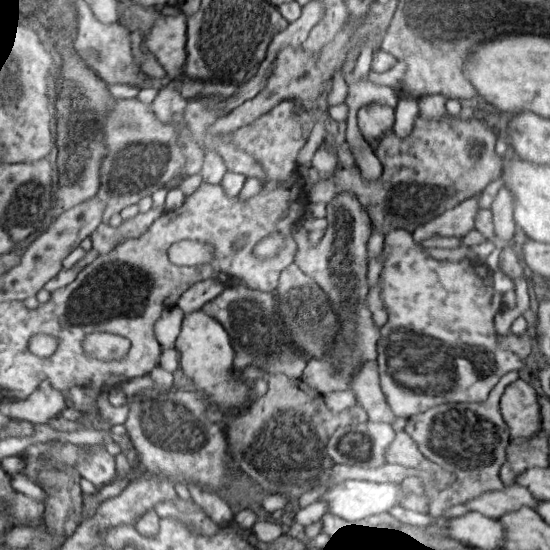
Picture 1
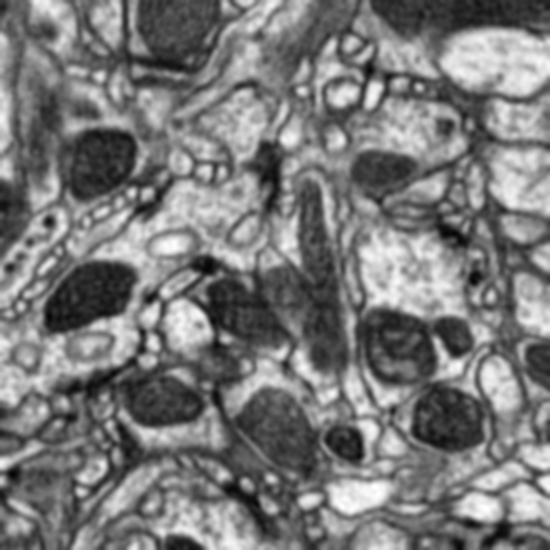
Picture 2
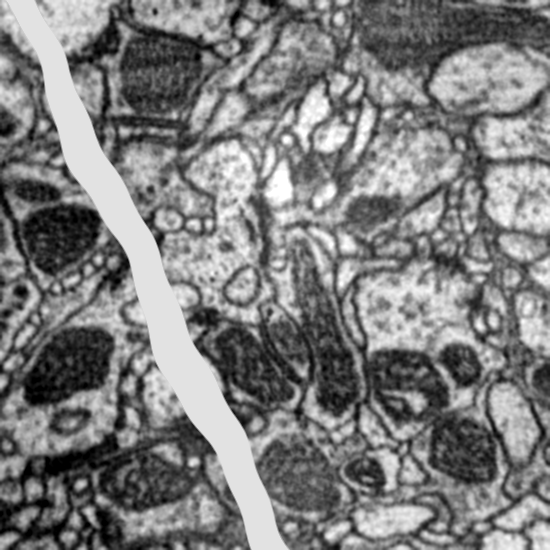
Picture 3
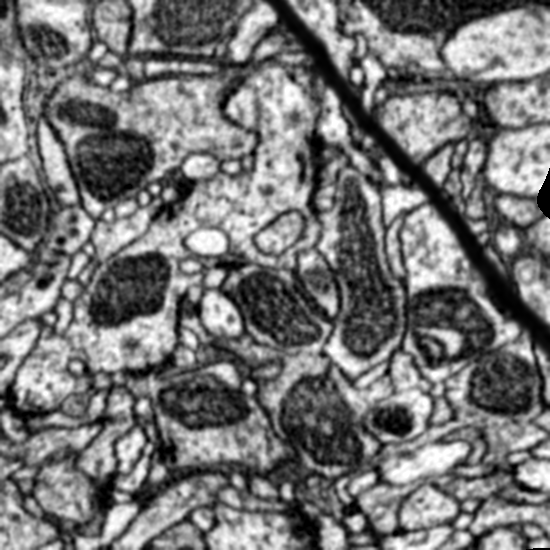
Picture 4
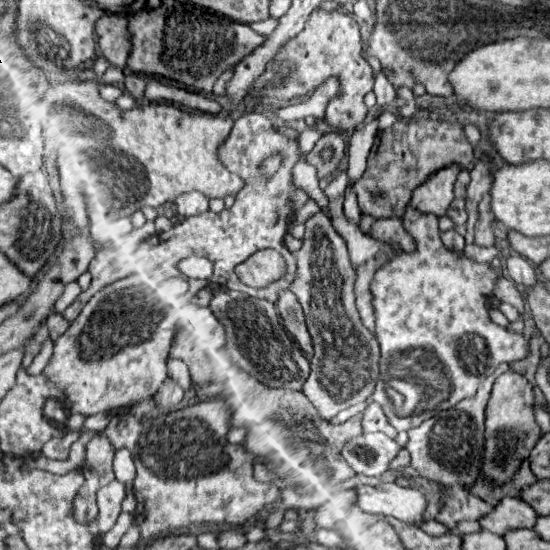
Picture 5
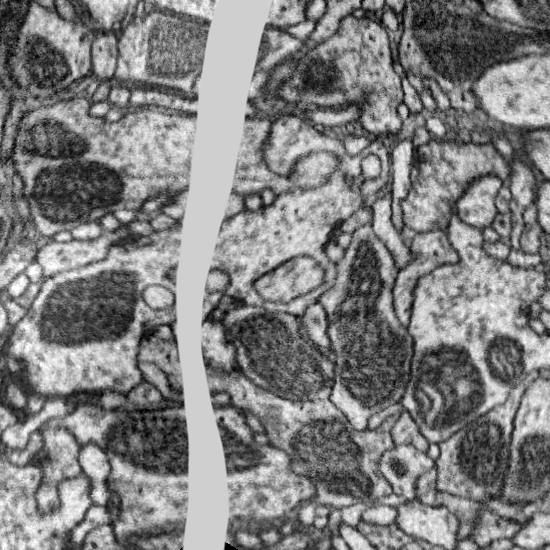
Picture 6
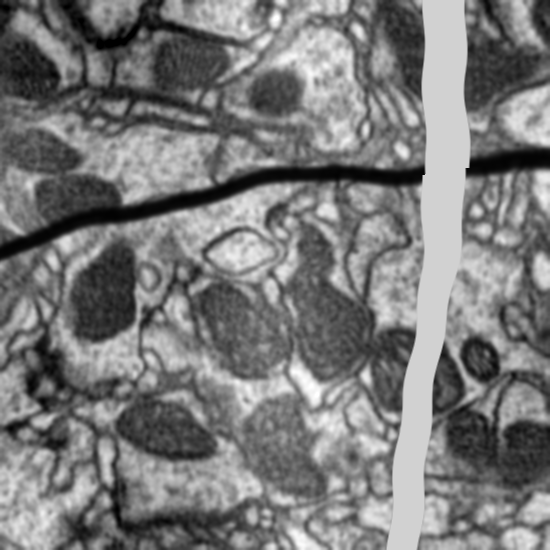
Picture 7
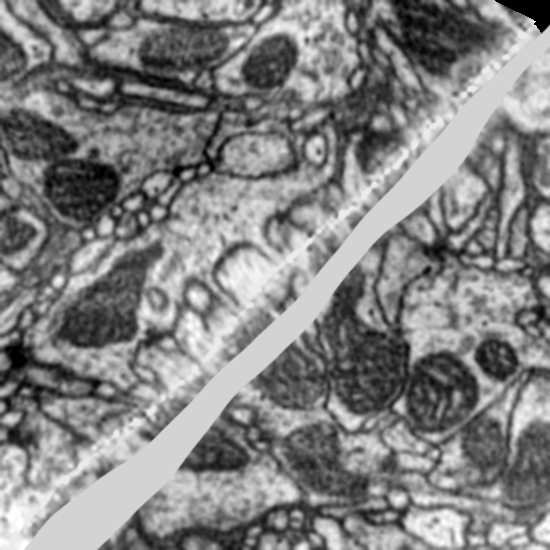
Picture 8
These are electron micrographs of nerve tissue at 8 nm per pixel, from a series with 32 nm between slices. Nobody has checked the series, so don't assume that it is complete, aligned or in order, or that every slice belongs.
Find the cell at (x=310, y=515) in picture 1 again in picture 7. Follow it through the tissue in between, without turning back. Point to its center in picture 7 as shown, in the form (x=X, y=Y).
(x=333, y=513)

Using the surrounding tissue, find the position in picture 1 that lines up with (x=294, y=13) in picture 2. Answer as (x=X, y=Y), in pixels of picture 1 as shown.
(x=330, y=29)

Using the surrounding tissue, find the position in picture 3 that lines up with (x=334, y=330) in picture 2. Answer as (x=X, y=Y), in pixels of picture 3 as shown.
(x=340, y=373)

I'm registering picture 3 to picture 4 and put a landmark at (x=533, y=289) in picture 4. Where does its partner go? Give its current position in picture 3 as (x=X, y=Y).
(x=534, y=322)

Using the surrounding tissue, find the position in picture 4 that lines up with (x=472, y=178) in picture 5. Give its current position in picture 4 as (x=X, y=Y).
(x=470, y=148)

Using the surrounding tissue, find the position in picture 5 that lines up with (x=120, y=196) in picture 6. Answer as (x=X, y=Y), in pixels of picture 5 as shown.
(x=147, y=191)

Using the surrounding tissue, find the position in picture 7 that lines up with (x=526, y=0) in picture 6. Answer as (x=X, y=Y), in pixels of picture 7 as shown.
(x=549, y=21)

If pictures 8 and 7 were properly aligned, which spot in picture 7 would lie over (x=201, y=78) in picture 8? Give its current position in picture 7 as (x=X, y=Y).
(x=207, y=94)

